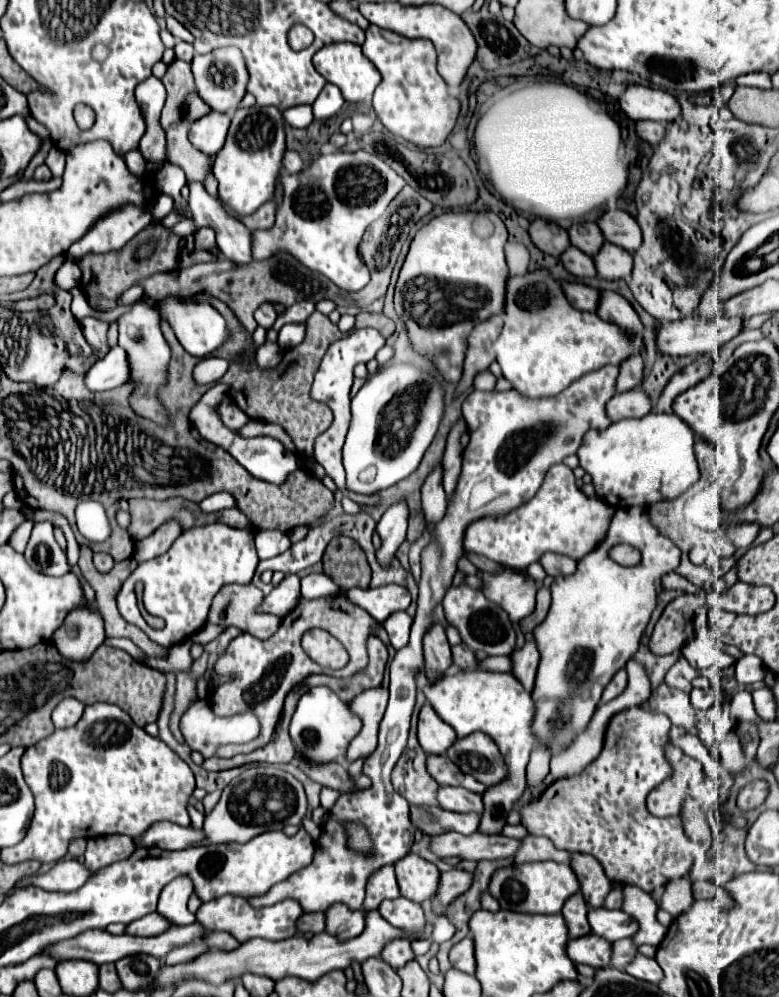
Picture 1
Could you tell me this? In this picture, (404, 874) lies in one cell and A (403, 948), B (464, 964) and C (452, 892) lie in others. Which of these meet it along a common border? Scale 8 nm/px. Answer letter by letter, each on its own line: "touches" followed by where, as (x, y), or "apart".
A: apart
B: apart
C: touches (439, 886)

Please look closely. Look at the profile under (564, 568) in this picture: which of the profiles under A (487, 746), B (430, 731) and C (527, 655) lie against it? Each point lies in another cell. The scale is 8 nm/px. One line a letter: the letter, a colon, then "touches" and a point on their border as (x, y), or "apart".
A: apart
B: apart
C: apart

